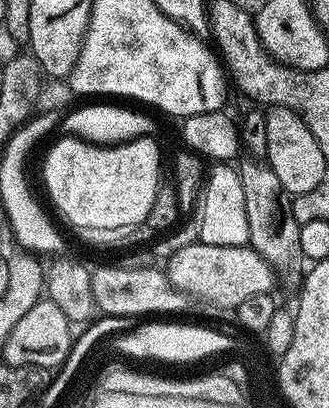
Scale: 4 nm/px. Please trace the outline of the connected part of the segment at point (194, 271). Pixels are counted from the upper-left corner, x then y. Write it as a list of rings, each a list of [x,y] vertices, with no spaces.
[[[193,240],[190,246],[181,246],[169,258],[167,265],[169,283],[182,295],[190,294],[201,302],[210,302],[213,306],[222,306],[232,311],[243,300],[256,294],[268,294],[274,288],[275,272],[269,262],[259,256],[253,247],[220,246],[219,244],[203,244]]]

